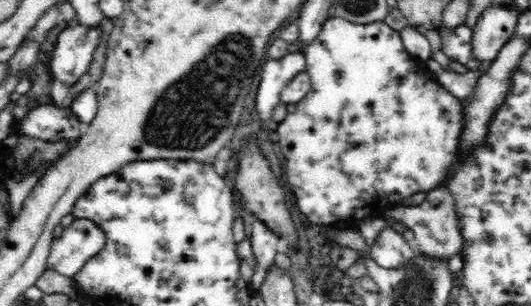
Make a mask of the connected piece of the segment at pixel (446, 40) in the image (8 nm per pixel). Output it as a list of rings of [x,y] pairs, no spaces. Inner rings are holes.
[[[442,22],[437,30],[441,39],[441,50],[450,61],[465,65],[468,60],[472,59],[473,28],[469,27],[466,22],[458,24],[456,28],[448,28]]]

